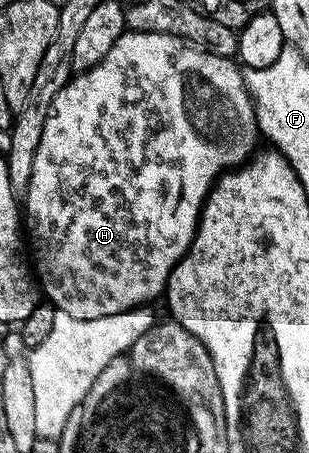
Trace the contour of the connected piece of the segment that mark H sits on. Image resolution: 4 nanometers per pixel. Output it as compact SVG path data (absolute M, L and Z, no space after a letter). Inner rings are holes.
M124 31L121 39L117 39L117 43L113 43L113 47L109 51L109 55L105 55L105 59L101 59L101 63L97 63L91 69L87 69L84 73L72 76L65 87L61 87L61 91L57 91L57 95L53 99L53 107L49 107L49 115L45 119L45 131L41 131L41 143L37 143L37 155L33 159L33 175L29 179L29 187L25 194L25 213L31 216L31 237L29 233L29 245L35 248L35 261L33 257L33 269L37 274L38 284L41 286L41 293L50 304L54 305L56 310L65 315L73 315L73 319L101 319L105 315L117 315L126 309L146 306L147 301L151 301L155 296L162 294L167 287L167 280L173 271L173 267L177 264L189 251L189 247L195 238L195 232L199 226L199 214L203 211L203 203L207 196L211 193L215 182L223 176L224 173L244 164L256 152L255 144L261 141L259 131L259 122L257 120L257 110L253 100L253 94L248 86L247 78L244 70L230 57L222 57L216 53L209 53L206 49L201 49L197 45L192 45L173 35L165 35L164 33L137 33L134 31Z

